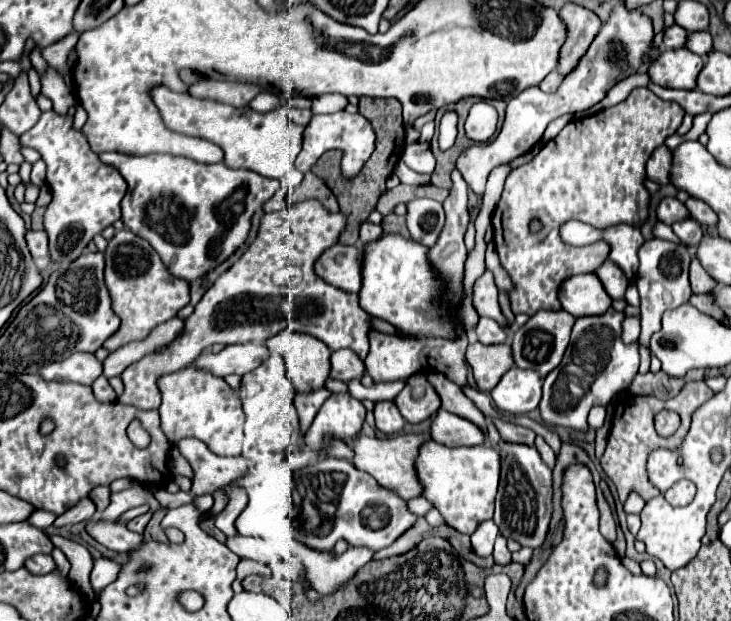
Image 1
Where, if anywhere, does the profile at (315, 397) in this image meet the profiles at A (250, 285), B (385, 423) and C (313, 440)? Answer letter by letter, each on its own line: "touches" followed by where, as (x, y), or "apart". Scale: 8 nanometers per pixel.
A: apart
B: apart
C: touches (316, 413)

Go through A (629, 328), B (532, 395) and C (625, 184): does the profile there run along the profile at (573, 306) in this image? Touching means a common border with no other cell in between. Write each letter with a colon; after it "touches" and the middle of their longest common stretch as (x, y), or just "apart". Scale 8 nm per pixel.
A: apart
B: apart
C: touches (567, 278)

